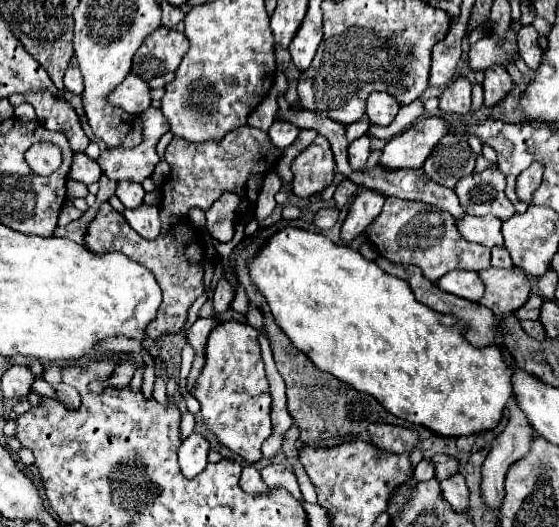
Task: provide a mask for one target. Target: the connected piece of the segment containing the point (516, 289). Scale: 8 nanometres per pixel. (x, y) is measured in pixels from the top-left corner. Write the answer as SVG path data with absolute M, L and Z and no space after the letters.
M487 268L479 272L481 280L485 282L485 294L479 300L481 306L489 308L497 316L515 314L519 306L531 294L531 282L527 274L517 268Z

